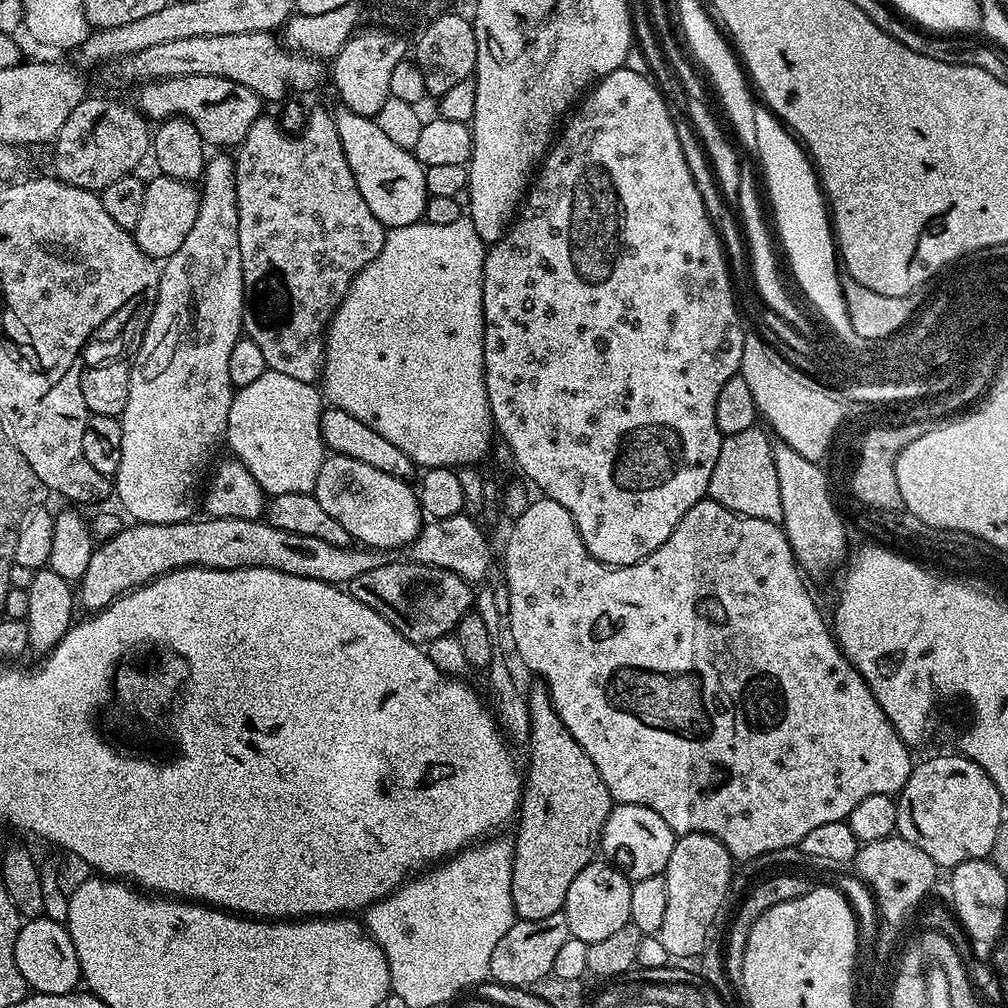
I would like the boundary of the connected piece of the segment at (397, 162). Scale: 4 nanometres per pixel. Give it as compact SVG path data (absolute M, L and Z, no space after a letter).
M343 106L337 109L334 115L346 162L354 174L358 194L362 194L366 206L370 206L374 218L378 218L385 229L421 223L429 194L424 177L425 167L417 160L415 151L398 146L386 138L382 126L378 126L373 117L354 114Z

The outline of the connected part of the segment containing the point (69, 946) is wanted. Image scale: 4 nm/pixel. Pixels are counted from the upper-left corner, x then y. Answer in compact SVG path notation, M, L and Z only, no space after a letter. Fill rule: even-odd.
M46 915L25 919L21 923L18 938L14 942L14 962L32 992L42 994L75 992L82 980L78 950L74 950L74 942L67 927L63 923L52 921Z

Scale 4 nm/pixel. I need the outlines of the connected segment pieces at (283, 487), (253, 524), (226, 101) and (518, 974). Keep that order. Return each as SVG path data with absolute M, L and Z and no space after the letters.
M269 369L257 381L250 382L249 386L237 389L233 393L224 435L226 444L228 440L233 451L231 453L254 474L255 480L267 495L313 493L318 472L326 459L326 449L320 432L320 416L323 409L323 395L313 383L301 382L298 378L287 377L286 374Z
M193 518L173 524L133 523L125 526L112 537L97 543L92 549L90 566L78 582L78 604L81 609L95 614L110 606L125 592L140 588L151 580L157 580L163 572L179 568L269 568L282 574L294 574L298 578L314 578L318 582L347 586L358 574L374 570L389 563L387 551L373 550L367 546L339 548L322 542L322 538L310 538L306 534L290 534L290 530L278 530L267 519L246 518Z
M178 76L165 80L150 80L143 85L140 92L140 104L138 108L149 121L159 122L169 120L172 116L185 116L194 126L198 126L198 134L202 134L205 145L217 144L217 149L224 150L227 144L239 146L244 143L250 126L262 114L262 101L254 90L250 90L245 84L239 84L233 80L227 80L221 76Z
M563 912L537 920L517 919L516 923L510 926L510 930L506 930L502 938L498 938L494 954L490 954L488 976L507 987L531 989L534 982L552 975L554 958L558 955L558 949L568 939L568 923Z

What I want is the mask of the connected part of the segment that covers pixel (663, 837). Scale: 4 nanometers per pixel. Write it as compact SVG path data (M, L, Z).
M616 804L600 832L598 848L607 863L619 868L635 882L663 874L677 839L676 833L662 822L662 818L658 818L658 814L654 814L654 810L641 804Z

